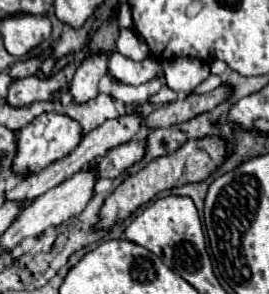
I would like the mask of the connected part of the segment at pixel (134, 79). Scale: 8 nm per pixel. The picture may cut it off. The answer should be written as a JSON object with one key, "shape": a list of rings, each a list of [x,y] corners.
{"shape":[[[112,52],[110,62],[108,62],[108,70],[116,80],[120,80],[124,84],[146,84],[156,78],[164,80],[162,64],[154,58],[134,62],[134,60],[122,56],[120,52]]]}

